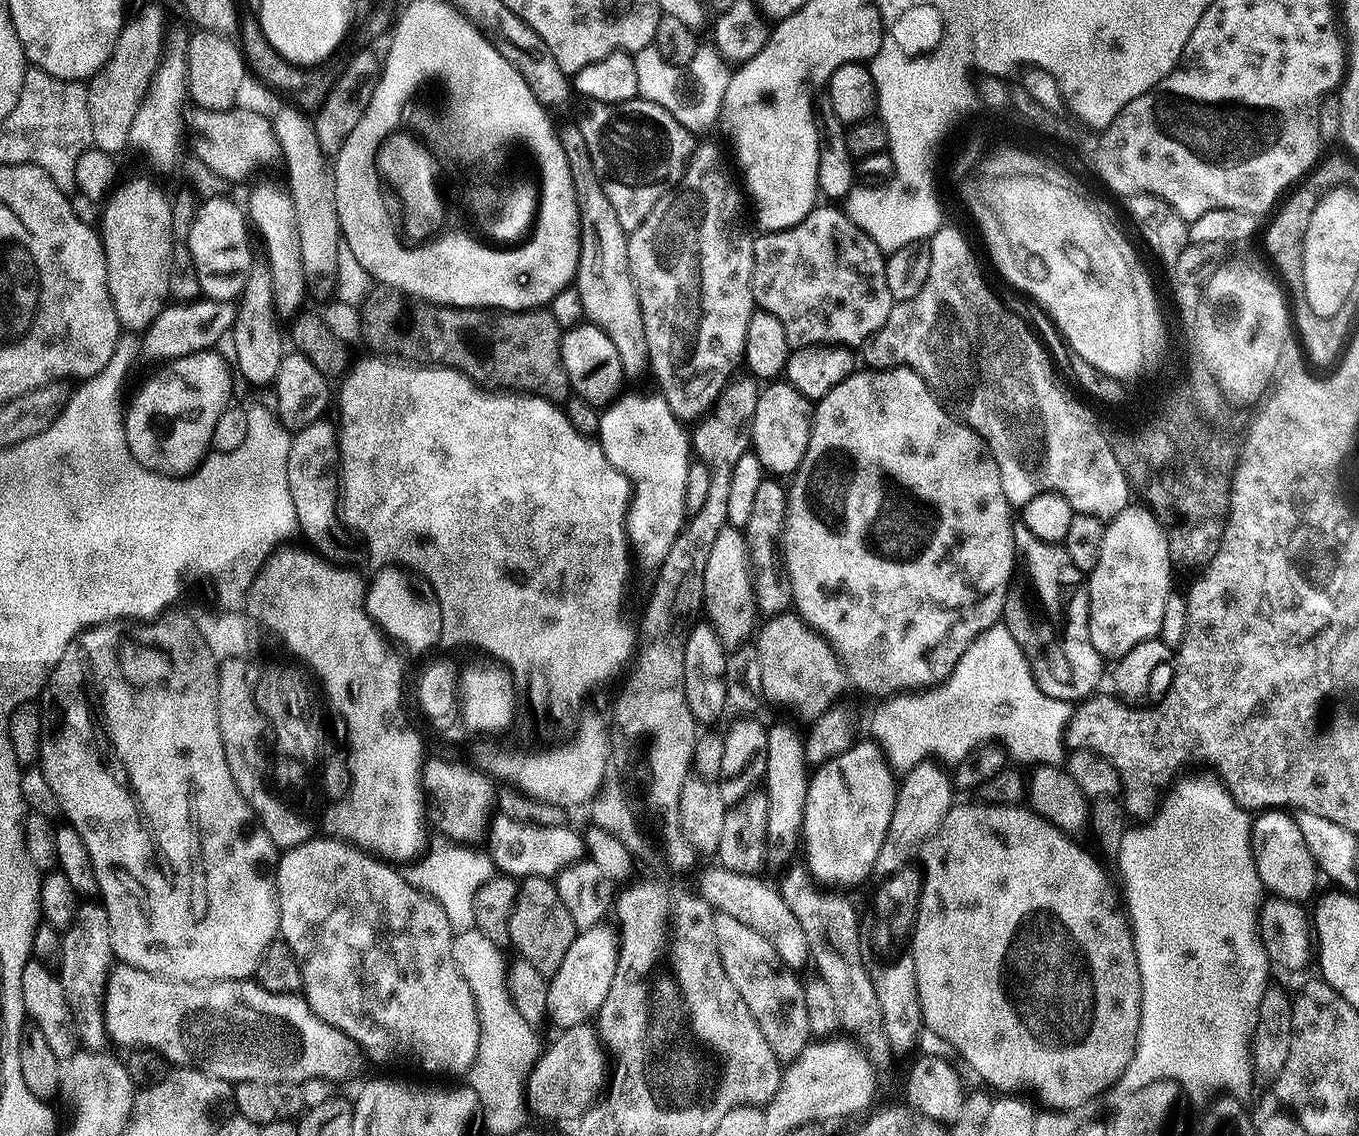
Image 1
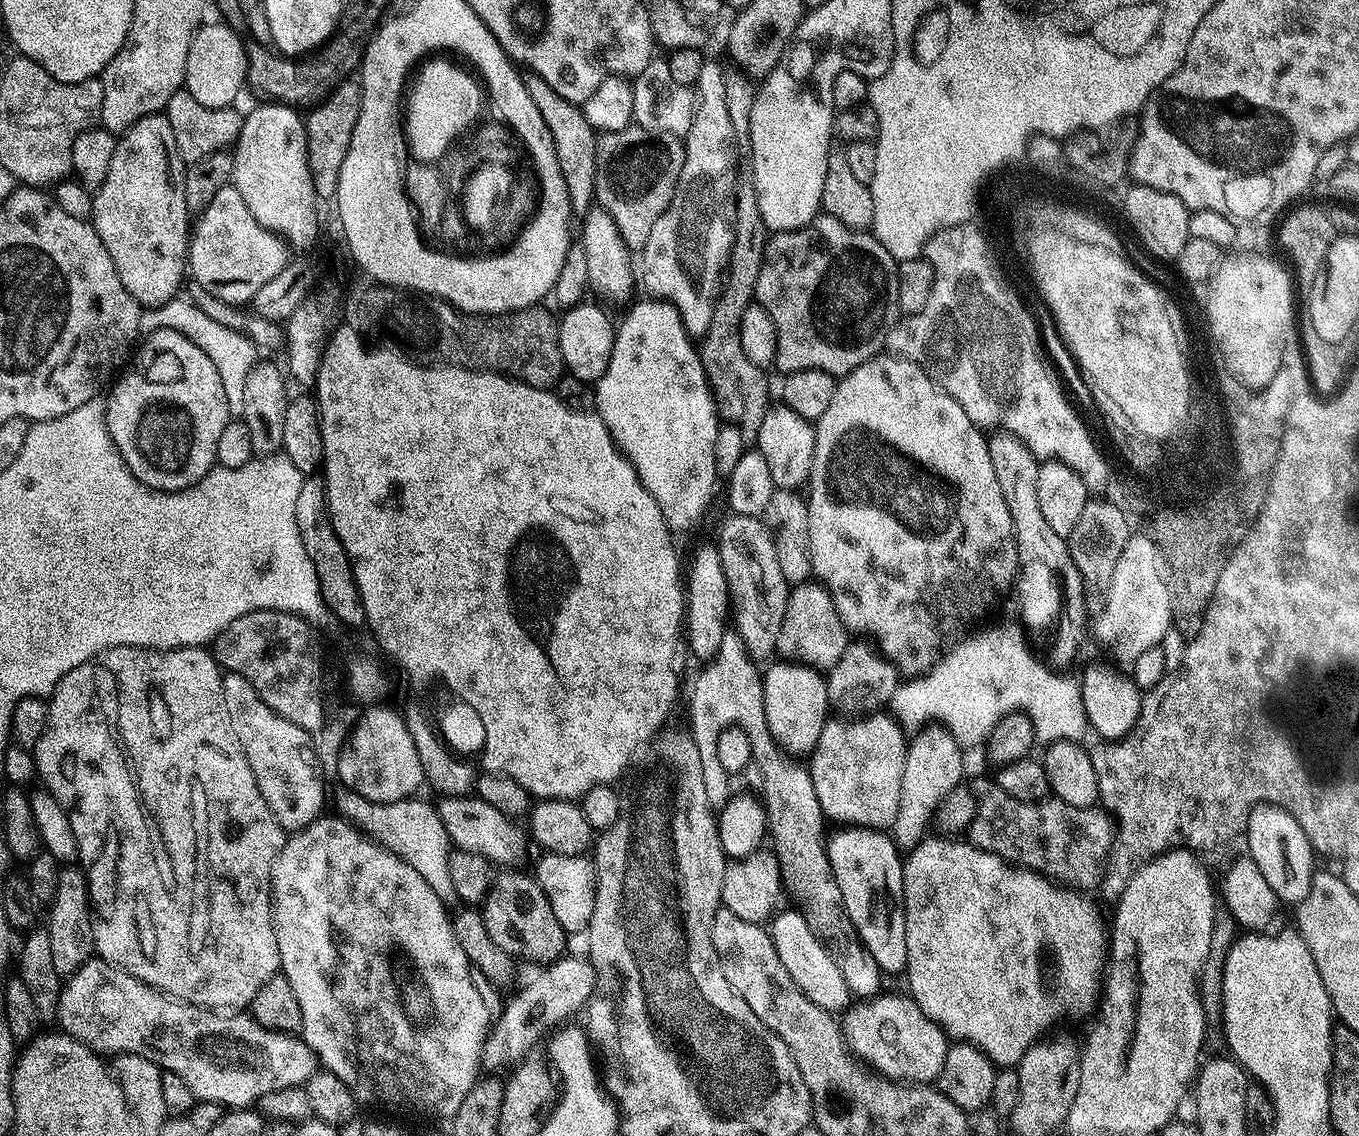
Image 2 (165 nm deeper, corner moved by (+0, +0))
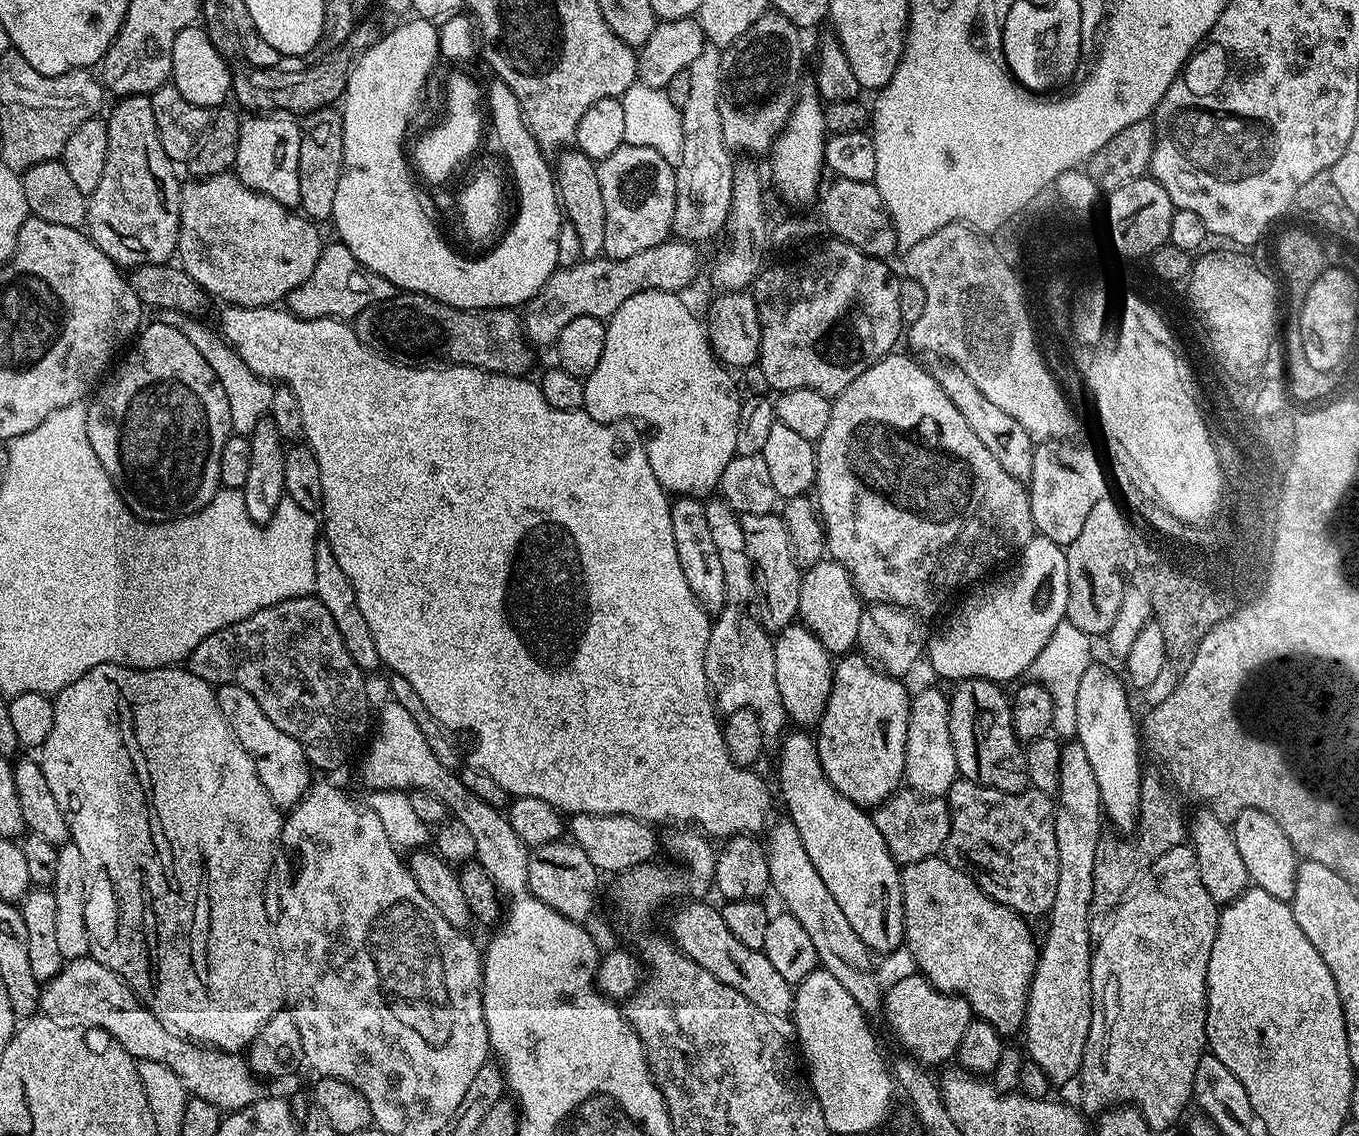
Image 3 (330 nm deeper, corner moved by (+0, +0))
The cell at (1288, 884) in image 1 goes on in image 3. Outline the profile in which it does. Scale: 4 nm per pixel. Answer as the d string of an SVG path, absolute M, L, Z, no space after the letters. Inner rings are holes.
M1247 808L1234 817L1231 825L1232 837L1236 839L1238 854L1242 854L1242 862L1246 862L1248 879L1255 887L1274 894L1274 898L1290 902L1294 898L1296 889L1296 865L1298 857L1290 838L1262 810Z

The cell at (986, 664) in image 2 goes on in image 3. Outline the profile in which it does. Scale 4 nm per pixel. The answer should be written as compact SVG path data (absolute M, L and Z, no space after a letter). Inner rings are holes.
M1065 618L1060 621L1060 625L1056 627L1054 634L1031 666L1031 675L1036 675L1033 677L1052 695L1052 728L1057 737L1072 738L1078 730L1077 707L1075 706L1078 684L1089 664L1093 663L1092 644L1090 637L1082 634L1078 626L1074 626Z

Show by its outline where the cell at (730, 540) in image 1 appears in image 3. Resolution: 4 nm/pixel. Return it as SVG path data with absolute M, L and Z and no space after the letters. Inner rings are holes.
M743 514L739 517L740 532L743 537L742 548L749 560L752 561L755 579L762 589L764 608L768 613L762 616L762 623L769 633L781 632L793 623L798 616L798 590L800 589L801 569L792 554L792 543L783 519L779 515Z

